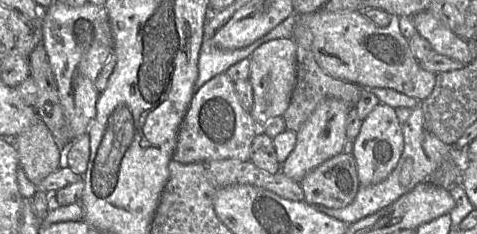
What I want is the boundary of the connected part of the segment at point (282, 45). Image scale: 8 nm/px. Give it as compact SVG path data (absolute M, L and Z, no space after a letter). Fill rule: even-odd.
M274 39L263 43L249 57L249 82L253 91L253 107L250 115L261 129L271 119L286 112L296 85L297 59L293 39Z

